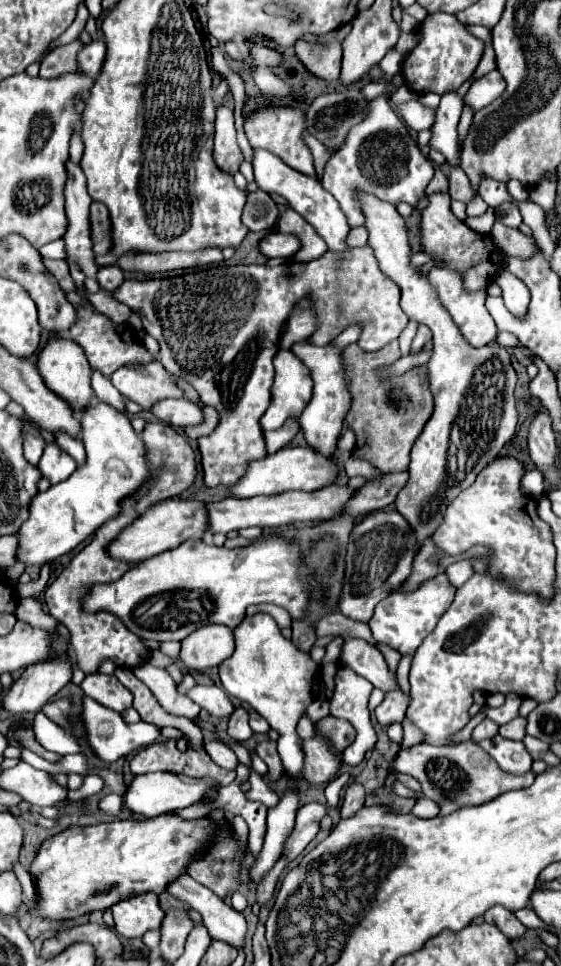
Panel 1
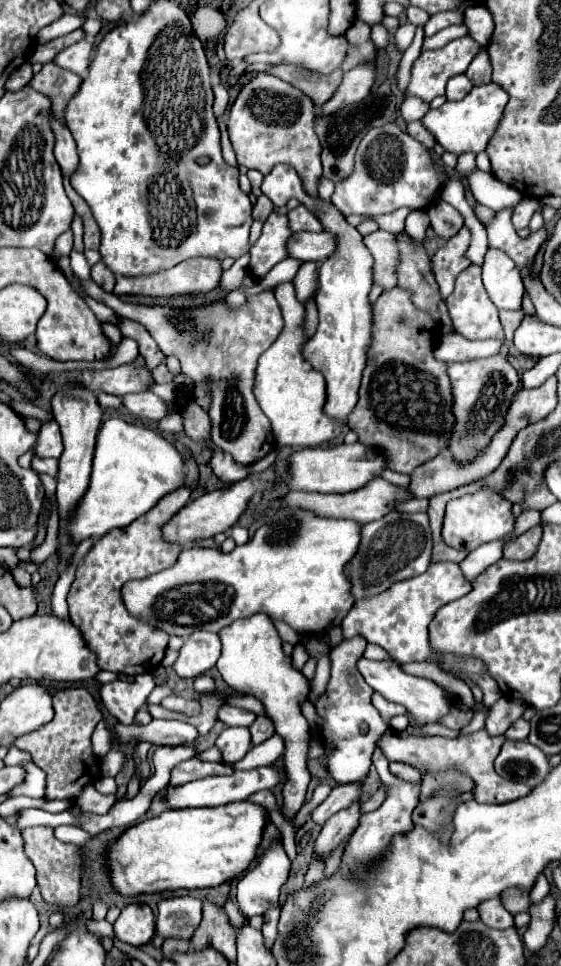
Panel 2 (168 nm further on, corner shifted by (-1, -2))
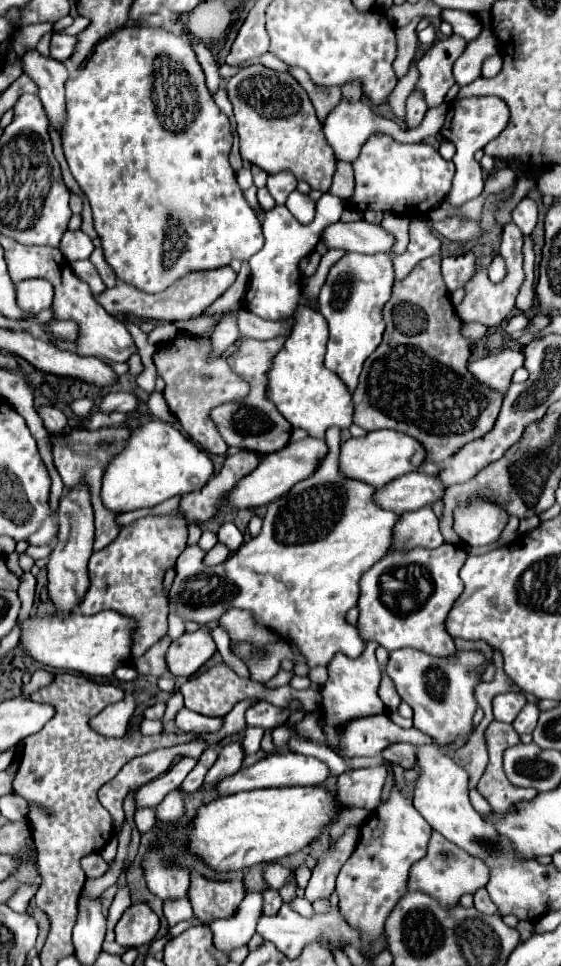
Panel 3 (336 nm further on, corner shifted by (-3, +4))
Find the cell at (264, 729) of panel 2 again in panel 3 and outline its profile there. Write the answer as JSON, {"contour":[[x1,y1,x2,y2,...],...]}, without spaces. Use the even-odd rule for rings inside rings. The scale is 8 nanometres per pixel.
{"contour":[[246,728,246,736,242,740,242,746,246,750,246,754,254,754,260,750,260,742,262,742,264,730,262,728]]}

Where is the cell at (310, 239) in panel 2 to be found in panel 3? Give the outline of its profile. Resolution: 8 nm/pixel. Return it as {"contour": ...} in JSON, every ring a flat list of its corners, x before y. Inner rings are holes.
{"contour":[[364,220,358,222,334,222,332,226,326,226,326,230,320,236,320,242,332,250,344,250,344,252,360,252,360,254,392,254,394,238,386,234,380,226,368,224]]}

